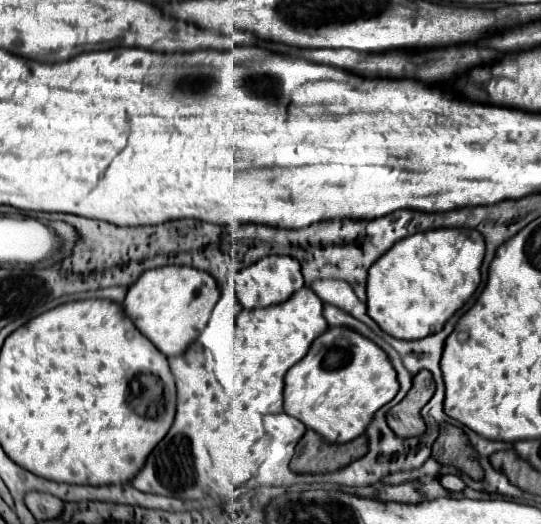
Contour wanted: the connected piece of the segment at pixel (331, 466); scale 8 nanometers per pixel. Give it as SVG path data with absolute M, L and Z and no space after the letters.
M307 429L295 447L291 471L295 473L331 473L361 459L367 453L365 437L357 437L347 445L329 445L315 431Z

